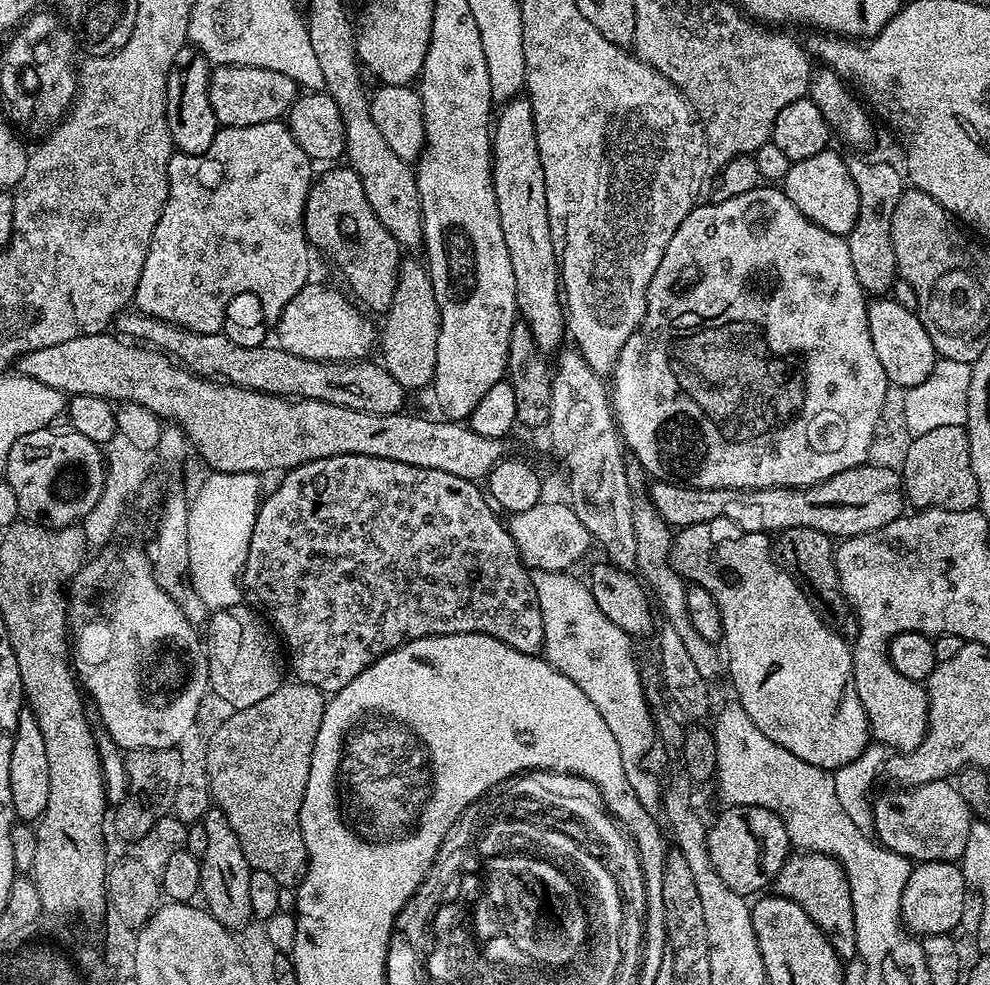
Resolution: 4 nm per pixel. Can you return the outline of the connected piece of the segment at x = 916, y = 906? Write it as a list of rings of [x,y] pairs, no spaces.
[[[946,861],[917,863],[906,882],[906,890],[902,896],[900,918],[903,927],[920,938],[955,933],[955,928],[959,926],[960,919],[964,916],[968,896],[970,897],[970,889],[964,880],[959,863]]]

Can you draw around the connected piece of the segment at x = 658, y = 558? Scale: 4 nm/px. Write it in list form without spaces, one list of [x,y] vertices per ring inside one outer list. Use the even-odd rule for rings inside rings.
[[[632,458],[625,463],[625,472],[626,478],[629,479],[630,490],[634,495],[633,522],[635,545],[637,546],[636,572],[651,590],[658,608],[658,603],[660,603],[660,608],[664,611],[663,619],[682,638],[687,653],[694,658],[694,665],[698,666],[698,673],[702,674],[706,681],[712,682],[715,676],[721,675],[723,677],[725,675],[725,653],[713,641],[702,638],[702,634],[698,634],[698,630],[694,630],[694,622],[690,622],[690,610],[688,609],[689,585],[678,574],[678,570],[674,570],[672,565],[672,538],[674,532],[653,506],[649,493],[646,491],[646,484],[644,488],[644,480],[646,481],[644,467],[635,458]]]

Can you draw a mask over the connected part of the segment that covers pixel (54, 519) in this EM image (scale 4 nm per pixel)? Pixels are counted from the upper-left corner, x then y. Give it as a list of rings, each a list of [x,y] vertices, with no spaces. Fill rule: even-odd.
[[[51,427],[26,434],[14,442],[8,455],[6,482],[18,498],[18,510],[25,521],[47,528],[71,528],[88,516],[102,496],[105,485],[105,453],[101,445],[82,438],[82,434],[65,430],[52,432]]]

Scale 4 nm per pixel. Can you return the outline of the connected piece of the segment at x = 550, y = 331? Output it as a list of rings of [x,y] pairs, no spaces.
[[[513,98],[494,120],[492,132],[492,185],[498,206],[498,218],[506,238],[506,251],[510,253],[510,266],[514,266],[516,306],[519,315],[532,330],[534,342],[545,354],[552,354],[565,343],[566,313],[562,303],[560,268],[556,265],[556,251],[550,234],[550,222],[546,214],[546,178],[542,174],[542,158],[538,154],[538,142],[534,130],[534,110],[527,98]]]

